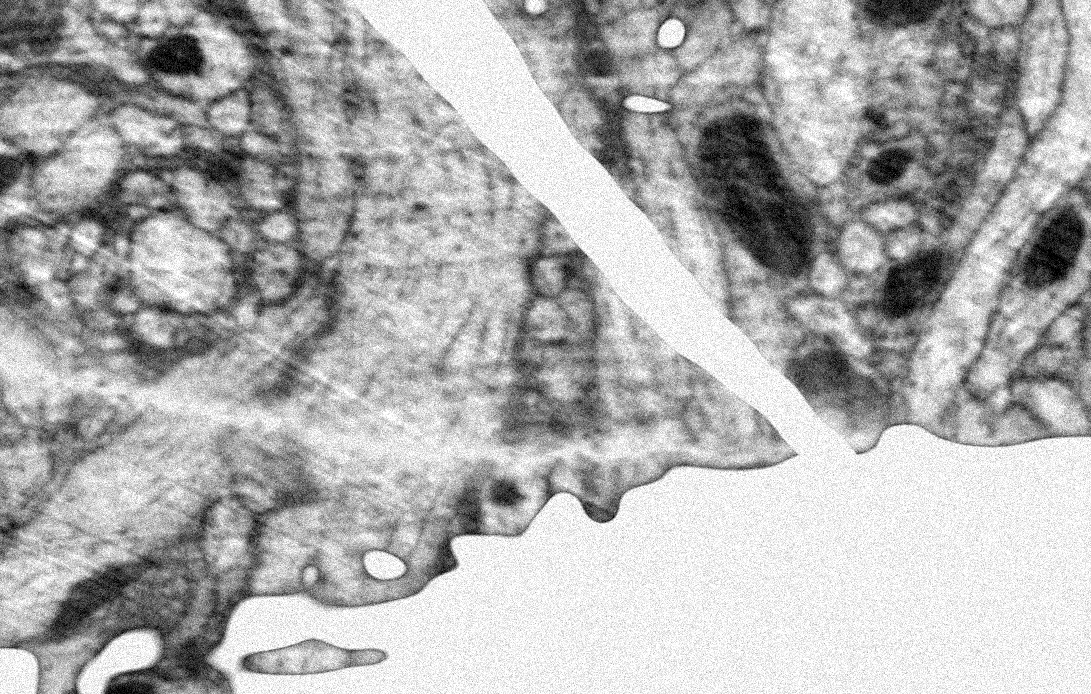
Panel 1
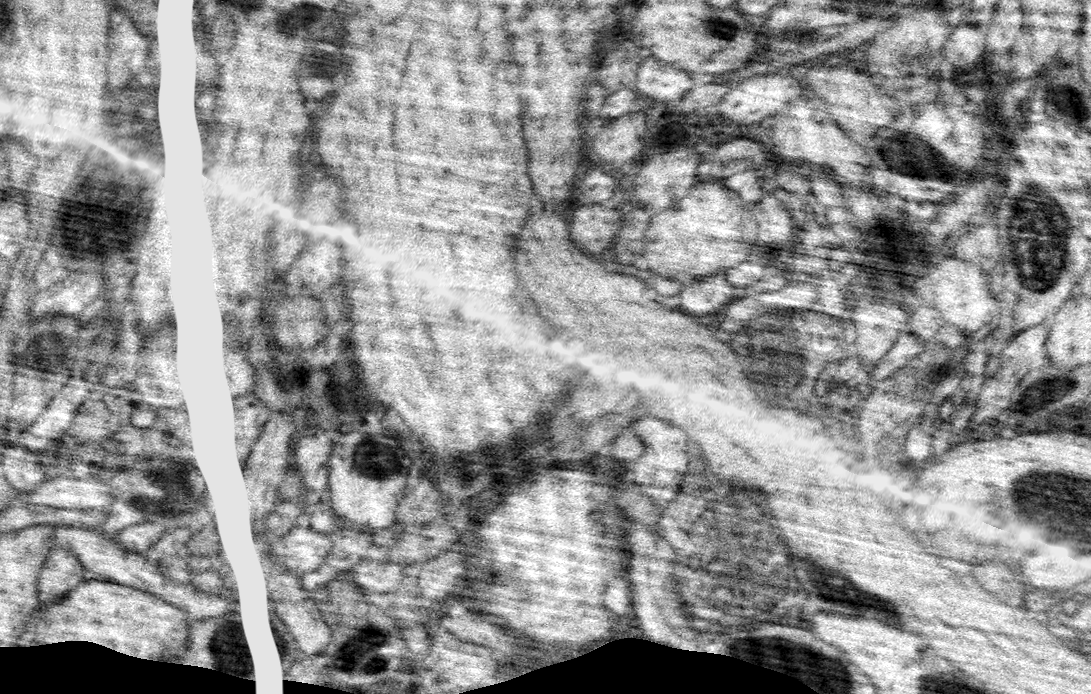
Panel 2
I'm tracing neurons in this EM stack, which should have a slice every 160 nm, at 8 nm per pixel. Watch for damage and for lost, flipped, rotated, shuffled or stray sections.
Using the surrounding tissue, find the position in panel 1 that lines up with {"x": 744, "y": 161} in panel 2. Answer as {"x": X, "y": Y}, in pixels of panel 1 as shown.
{"x": 138, "y": 191}

